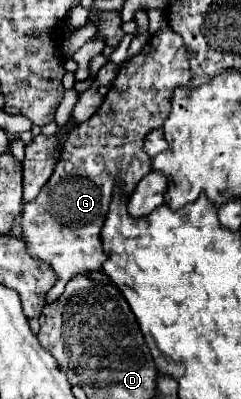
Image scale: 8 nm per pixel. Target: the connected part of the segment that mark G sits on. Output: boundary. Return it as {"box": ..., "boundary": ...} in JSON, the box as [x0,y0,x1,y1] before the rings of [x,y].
{"box":[22,23,190,303],"boundary":[[[164,23],[136,57],[120,63],[100,109],[70,131],[54,175],[42,187],[40,195],[24,205],[22,213],[24,241],[28,243],[30,255],[46,261],[58,275],[58,281],[46,295],[48,303],[60,297],[72,277],[102,271],[108,255],[102,251],[100,229],[108,213],[114,183],[118,179],[122,191],[132,195],[138,181],[150,173],[152,159],[144,151],[144,137],[156,127],[162,127],[170,111],[172,91],[188,85],[190,79],[188,49],[182,37]]]}

